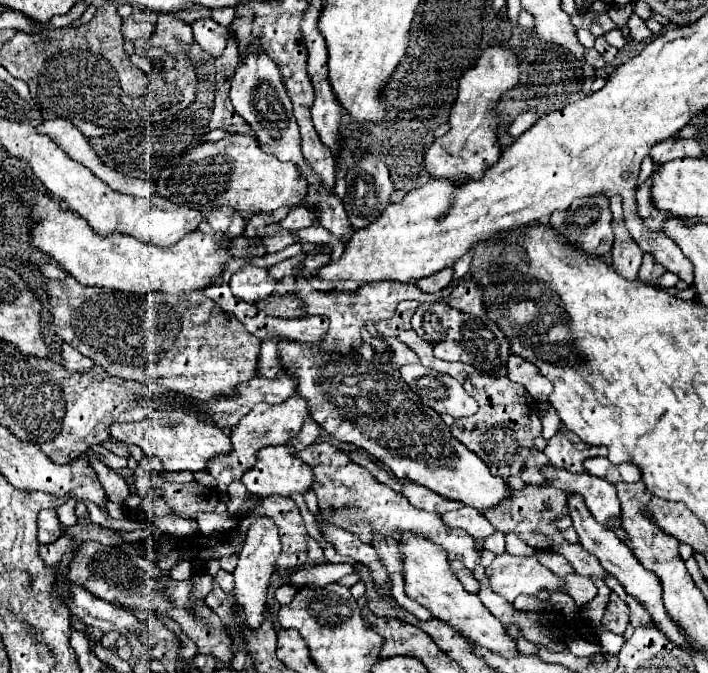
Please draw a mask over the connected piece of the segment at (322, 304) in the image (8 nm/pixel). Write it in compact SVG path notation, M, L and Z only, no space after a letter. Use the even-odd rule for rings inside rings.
M469 271L462 279L453 280L448 287L434 294L423 293L418 290L416 284L402 284L402 282L366 282L362 286L358 286L358 290L354 292L322 292L322 290L314 290L312 288L312 280L308 280L306 276L298 274L296 276L296 298L304 304L304 312L310 314L326 314L330 318L330 328L326 332L326 336L318 342L318 346L324 352L336 352L342 356L356 356L356 352L352 350L354 344L362 344L362 332L366 322L382 322L382 320L390 320L396 312L398 302L402 300L415 300L420 303L432 303L440 298L447 299L452 290L464 280L470 280L472 274Z

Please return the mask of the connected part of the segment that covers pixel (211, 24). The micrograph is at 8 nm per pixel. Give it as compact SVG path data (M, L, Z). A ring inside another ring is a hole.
M200 18L192 22L192 32L194 40L200 44L200 48L212 56L220 56L226 48L226 38L228 38L228 28L214 22L212 18Z

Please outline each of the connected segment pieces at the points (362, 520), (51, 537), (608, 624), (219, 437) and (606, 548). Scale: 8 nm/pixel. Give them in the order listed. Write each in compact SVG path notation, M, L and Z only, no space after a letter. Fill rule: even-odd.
M320 442L296 452L296 456L312 466L314 470L312 490L318 496L318 506L322 510L322 516L326 516L326 520L332 526L338 526L350 534L356 534L366 544L372 544L374 534L390 536L398 542L404 532L410 532L442 546L448 554L448 560L460 560L468 570L480 564L480 558L478 558L480 554L474 548L474 538L470 538L464 530L450 530L442 522L440 514L426 512L412 506L404 496L380 484L366 468L352 462L346 452L334 448L332 444Z
M42 510L38 516L38 542L50 544L62 536L62 526L56 510Z
M610 592L610 600L606 604L604 616L602 616L602 628L624 636L626 624L628 624L628 616L630 616L630 608L626 606L626 602L622 602L616 592Z
M156 410L140 422L114 424L110 428L110 436L114 440L140 446L144 450L144 454L148 454L148 456L158 456L164 470L168 470L168 472L206 470L208 460L232 452L232 442L230 442L228 432L220 430L214 424L202 422L198 416L188 414L184 410Z
M568 494L568 508L570 508L570 516L572 516L572 520L574 520L574 530L578 532L580 544L600 560L600 564L604 566L606 572L610 572L610 574L614 574L614 576L618 578L618 582L624 586L624 590L626 590L628 594L632 594L632 596L648 610L648 614L652 616L652 620L658 624L658 628L660 628L674 644L678 644L680 648L688 648L686 638L678 632L676 624L674 624L674 622L666 616L666 612L664 612L662 586L660 586L658 576L654 576L654 572L646 570L646 568L638 562L638 558L634 556L634 552L632 552L626 544L622 544L622 542L614 536L614 532L612 532L610 528L604 528L602 524L598 524L598 522L594 520L594 516L590 516L590 510L586 508L586 502L584 502L584 498L582 498L580 494Z

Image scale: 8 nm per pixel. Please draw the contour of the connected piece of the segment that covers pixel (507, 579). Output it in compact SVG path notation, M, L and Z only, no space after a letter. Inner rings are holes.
M500 554L494 558L492 566L486 568L486 580L492 592L500 594L508 602L514 602L520 594L534 596L540 590L564 590L564 580L544 568L536 556L516 558L510 554Z

